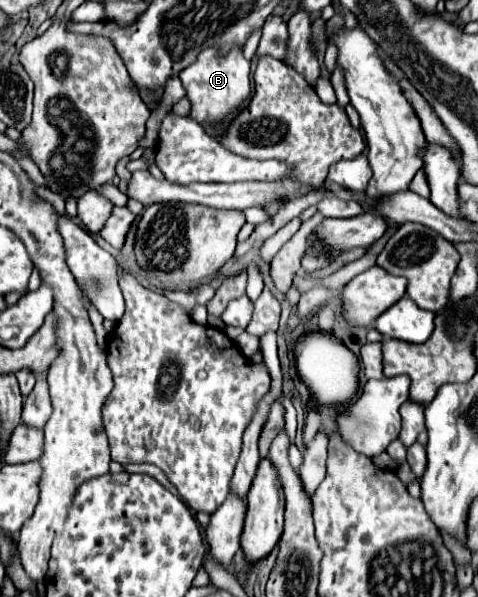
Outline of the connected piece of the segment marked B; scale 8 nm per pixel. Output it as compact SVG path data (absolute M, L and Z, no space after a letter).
M215 47L201 51L197 61L179 73L179 79L187 93L185 97L191 103L189 117L201 125L215 127L223 123L231 113L239 113L243 109L243 103L251 95L249 71L251 63L243 57L239 49L231 49L225 57L219 57Z

